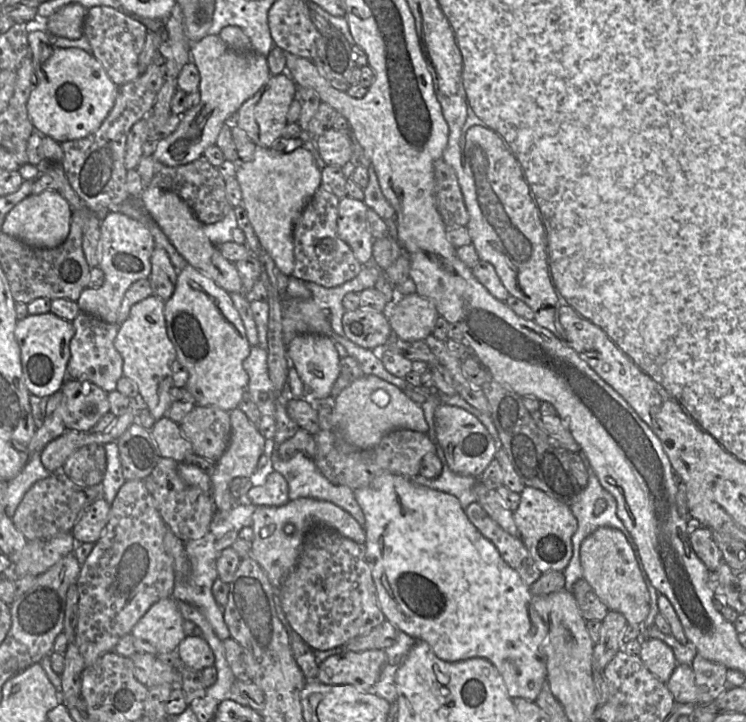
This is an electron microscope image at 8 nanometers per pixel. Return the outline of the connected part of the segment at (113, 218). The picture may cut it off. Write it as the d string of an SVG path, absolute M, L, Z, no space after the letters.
M109 211L100 223L99 267L105 275L99 288L86 287L77 304L80 311L108 323L116 323L118 311L129 287L136 281L149 278L152 270L151 256L155 240L150 230L141 222L125 214Z

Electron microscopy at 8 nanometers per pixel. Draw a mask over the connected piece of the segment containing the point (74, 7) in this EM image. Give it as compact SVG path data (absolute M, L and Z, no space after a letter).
M69 3L50 15L45 22L45 30L57 36L78 39L84 35L84 21L87 9L79 3Z

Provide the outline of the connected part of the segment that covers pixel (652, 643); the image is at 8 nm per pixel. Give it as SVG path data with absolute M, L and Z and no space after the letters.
M642 639L640 658L647 669L665 684L678 665L672 648L659 639Z

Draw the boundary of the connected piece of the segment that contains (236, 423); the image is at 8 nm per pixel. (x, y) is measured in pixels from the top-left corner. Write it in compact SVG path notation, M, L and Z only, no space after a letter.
M239 408L230 412L231 436L230 442L215 463L214 471L210 474L211 496L215 503L215 510L230 512L235 505L230 490L230 483L237 477L250 477L258 469L258 462L265 451L266 439L258 428L249 420L247 415Z

